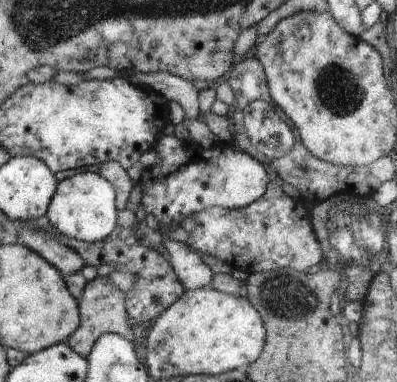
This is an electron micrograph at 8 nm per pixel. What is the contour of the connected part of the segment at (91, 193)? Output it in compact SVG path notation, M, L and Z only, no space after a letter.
M79 173L64 179L50 207L49 217L56 232L89 243L104 242L113 238L119 227L120 208L117 188L101 173Z

